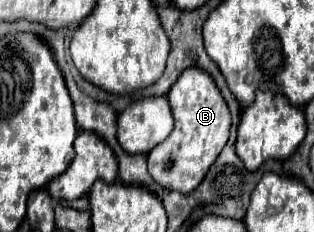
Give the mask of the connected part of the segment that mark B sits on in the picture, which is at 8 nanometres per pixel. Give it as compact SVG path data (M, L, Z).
M200 68L184 70L168 92L168 100L174 114L174 130L148 154L148 172L162 188L188 194L202 182L208 168L228 142L230 110L214 78Z

